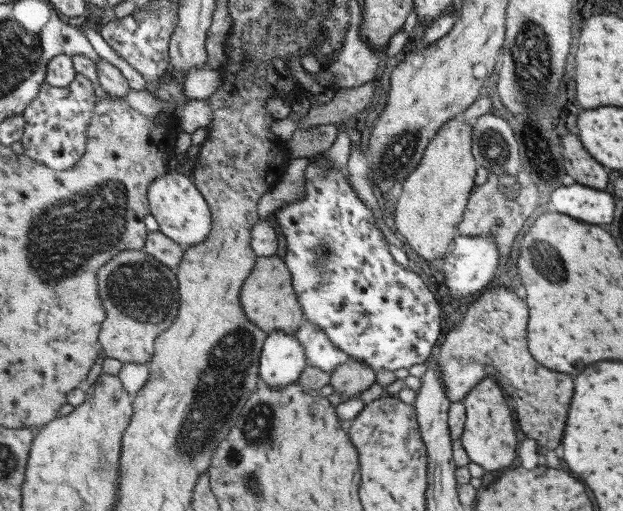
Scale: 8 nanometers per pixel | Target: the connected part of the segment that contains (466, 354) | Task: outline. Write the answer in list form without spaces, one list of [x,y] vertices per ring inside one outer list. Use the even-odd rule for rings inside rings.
[[[498,286],[498,288],[493,287],[489,291],[483,291],[483,294],[478,296],[475,301],[468,307],[470,310],[466,311],[464,316],[459,316],[458,321],[460,322],[455,324],[453,328],[446,334],[446,339],[441,345],[436,354],[436,362],[440,365],[440,370],[448,391],[448,396],[452,403],[463,401],[468,393],[482,380],[483,378],[492,376],[500,376],[500,380],[502,382],[506,382],[512,390],[510,390],[510,398],[516,401],[516,420],[520,423],[520,430],[528,436],[528,438],[532,438],[532,440],[536,440],[536,444],[538,446],[544,446],[544,448],[550,448],[550,450],[554,450],[558,444],[560,444],[560,436],[562,436],[562,428],[564,428],[564,418],[566,418],[566,410],[568,410],[568,402],[570,402],[570,396],[572,396],[572,380],[570,380],[570,376],[568,374],[558,374],[558,372],[550,372],[548,368],[544,368],[544,366],[540,366],[538,362],[534,362],[532,358],[530,358],[530,354],[528,354],[528,350],[526,350],[526,318],[528,318],[528,308],[526,308],[526,304],[514,294],[514,292],[510,292],[508,288],[504,288],[504,286]]]

